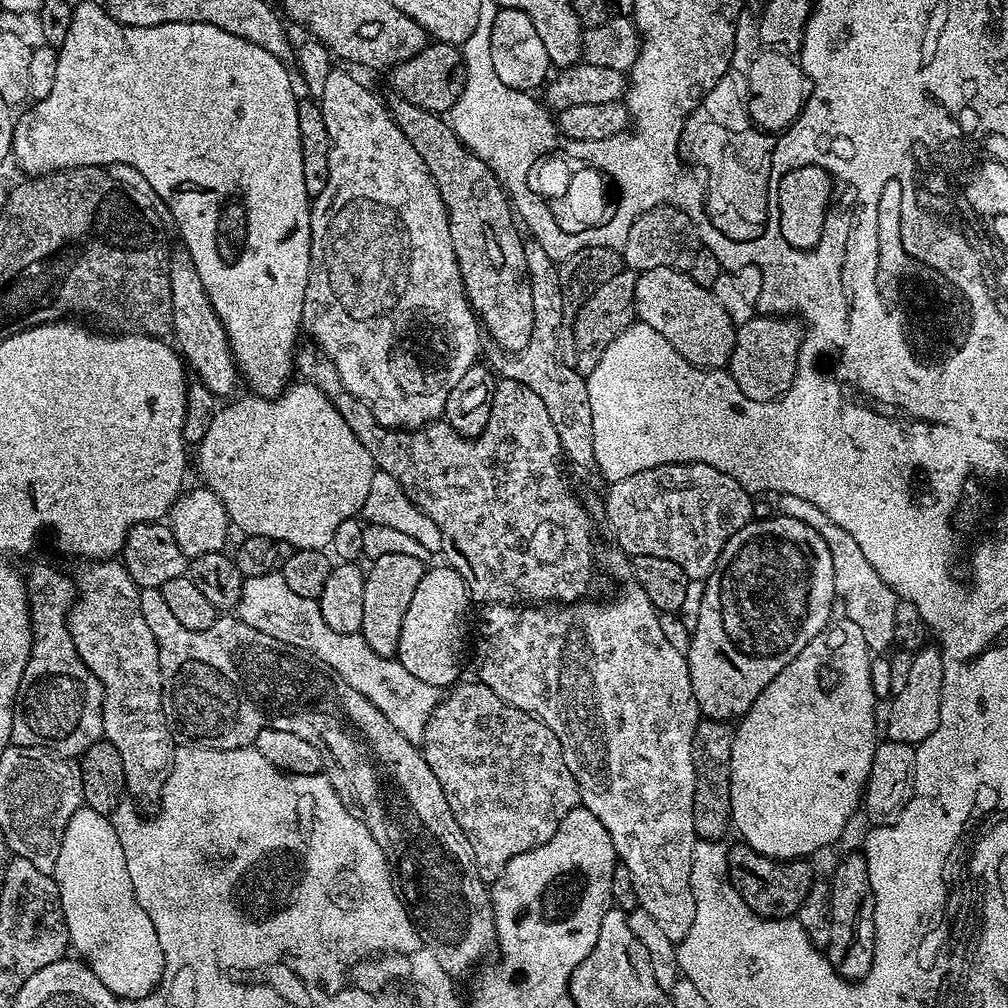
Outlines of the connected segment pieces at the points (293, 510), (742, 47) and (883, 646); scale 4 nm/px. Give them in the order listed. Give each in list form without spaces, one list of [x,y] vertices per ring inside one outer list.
[[[307,382],[299,383],[293,383],[285,388],[279,396],[272,399],[259,394],[247,394],[248,396],[242,397],[241,400],[233,399],[228,402],[233,402],[233,404],[228,404],[225,408],[224,405],[217,407],[214,422],[210,422],[210,426],[206,430],[206,438],[202,438],[202,442],[195,449],[196,460],[200,463],[200,476],[204,479],[201,481],[214,494],[218,494],[218,498],[226,506],[229,521],[235,527],[237,524],[244,536],[265,536],[271,540],[290,542],[293,549],[319,548],[324,550],[331,545],[334,530],[338,530],[338,522],[353,519],[363,509],[366,493],[370,490],[370,478],[378,469],[376,463],[370,458],[366,446],[362,446],[362,442],[358,442],[354,430],[350,430],[350,426],[330,402],[330,398],[326,398],[326,394],[322,394],[322,390],[318,390],[318,386]]]
[[[743,28],[733,32],[731,69],[746,78],[746,107],[749,119],[761,131],[781,132],[800,116],[807,97],[807,79],[802,67],[792,57],[774,52],[748,50],[748,34]]]
[[[781,492],[775,500],[774,508],[779,515],[798,518],[798,522],[806,522],[806,526],[822,534],[826,546],[830,546],[830,558],[834,558],[834,590],[839,607],[844,607],[845,617],[862,630],[862,636],[871,653],[882,654],[889,651],[896,638],[894,621],[898,597],[894,590],[890,590],[890,586],[886,586],[886,582],[882,582],[882,578],[878,578],[878,570],[874,570],[874,566],[866,562],[866,554],[862,554],[858,542],[854,542],[854,538],[850,538],[850,534],[846,534],[846,530],[842,530],[842,526],[834,523],[823,510],[818,510],[818,506],[806,502],[806,498],[798,498],[798,494]]]

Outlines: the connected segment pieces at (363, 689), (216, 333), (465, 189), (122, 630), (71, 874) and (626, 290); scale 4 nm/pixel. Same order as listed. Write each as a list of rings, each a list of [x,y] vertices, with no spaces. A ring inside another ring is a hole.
[[[280,572],[249,576],[245,579],[238,618],[242,622],[246,622],[246,626],[254,626],[254,630],[262,630],[262,634],[270,634],[270,638],[278,638],[278,642],[286,642],[290,646],[312,653],[323,664],[333,668],[346,683],[354,686],[354,690],[358,690],[358,694],[370,698],[370,702],[374,702],[374,706],[378,706],[378,710],[382,710],[382,714],[390,719],[390,724],[407,740],[416,744],[423,739],[426,722],[442,699],[441,689],[415,677],[410,670],[402,666],[399,659],[374,654],[374,650],[370,650],[370,646],[364,641],[363,635],[354,632],[342,634],[338,630],[330,630],[330,626],[326,626],[326,618],[322,618],[319,603],[310,598],[302,598],[302,594],[294,594],[294,590],[290,590],[290,586],[286,586],[286,578]]]
[[[186,250],[179,251],[173,251],[170,256],[170,302],[172,303],[172,336],[175,347],[186,361],[191,373],[194,376],[196,374],[195,379],[204,384],[206,390],[210,390],[218,398],[231,397],[233,395],[231,392],[236,388],[236,380],[238,381],[238,369],[228,345],[228,335],[224,329],[224,323],[212,309],[212,303],[202,286],[202,278],[198,278],[198,270],[194,270],[194,262],[190,258],[190,254]]]
[[[392,94],[389,97],[386,100],[386,107],[392,113],[393,122],[402,130],[402,134],[406,134],[406,138],[410,138],[414,150],[422,154],[422,162],[426,162],[448,211],[450,242],[454,242],[454,254],[472,311],[476,313],[483,331],[487,335],[489,332],[504,347],[501,349],[505,353],[511,354],[522,350],[530,340],[534,328],[534,294],[524,253],[525,237],[520,236],[521,229],[518,227],[518,220],[506,189],[500,185],[499,178],[493,174],[490,166],[486,166],[486,162],[475,156],[460,141],[458,134],[454,134],[452,125],[443,115],[422,110],[422,106],[414,106],[414,102],[406,102],[406,98],[401,96]]]
[[[119,559],[90,560],[81,565],[74,572],[78,595],[68,611],[70,638],[74,638],[74,650],[78,650],[78,658],[82,658],[94,678],[98,678],[98,682],[104,687],[103,739],[113,743],[122,758],[127,795],[132,795],[136,800],[156,802],[160,800],[164,783],[172,772],[172,756],[176,753],[178,744],[168,717],[164,715],[158,646],[154,642],[154,634],[150,634],[150,626],[146,626],[146,618],[142,618],[140,589]]]
[[[82,806],[74,818],[70,818],[66,834],[62,834],[62,850],[58,850],[54,879],[60,891],[68,938],[74,952],[76,948],[75,955],[94,970],[94,974],[98,974],[98,982],[102,982],[102,986],[121,1001],[141,1000],[149,996],[164,977],[164,951],[162,946],[158,946],[158,930],[154,930],[150,914],[146,914],[138,902],[132,875],[126,866],[124,844],[118,842],[118,834],[107,815]]]
[[[624,267],[621,272],[614,274],[610,282],[602,282],[593,292],[587,293],[580,304],[580,309],[576,312],[576,317],[571,317],[570,334],[574,338],[574,350],[576,351],[576,363],[574,365],[577,372],[583,377],[588,377],[598,366],[606,346],[614,342],[614,338],[624,328],[636,320],[636,307],[634,306],[634,286],[636,285],[637,273],[631,268]]]

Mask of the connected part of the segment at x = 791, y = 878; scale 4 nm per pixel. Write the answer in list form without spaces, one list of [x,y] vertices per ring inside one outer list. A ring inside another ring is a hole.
[[[736,842],[728,848],[728,877],[738,894],[752,912],[769,920],[792,918],[799,913],[814,883],[812,868],[807,859],[775,860],[753,850],[750,845]]]

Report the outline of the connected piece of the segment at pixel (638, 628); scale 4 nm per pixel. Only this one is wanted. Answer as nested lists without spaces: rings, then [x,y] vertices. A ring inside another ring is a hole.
[[[634,582],[617,594],[613,600],[592,600],[585,598],[573,604],[561,603],[559,606],[517,606],[515,604],[490,604],[483,609],[480,616],[480,625],[474,628],[474,652],[480,655],[479,683],[490,686],[498,698],[502,698],[510,706],[514,706],[523,712],[531,712],[533,716],[539,716],[554,734],[558,734],[558,742],[564,751],[566,766],[570,766],[570,774],[578,782],[580,791],[580,804],[594,814],[606,826],[610,838],[614,842],[614,850],[619,863],[624,864],[630,870],[630,878],[634,878],[634,890],[638,894],[638,905],[658,927],[666,933],[666,938],[673,942],[679,942],[690,934],[690,926],[694,923],[694,894],[690,890],[690,862],[692,851],[698,839],[694,830],[694,778],[696,767],[692,757],[692,743],[694,742],[694,730],[699,726],[702,713],[696,695],[692,689],[692,679],[688,669],[688,661],[685,653],[674,650],[668,639],[662,634],[659,626],[659,618],[656,608],[646,598],[646,590]]]

